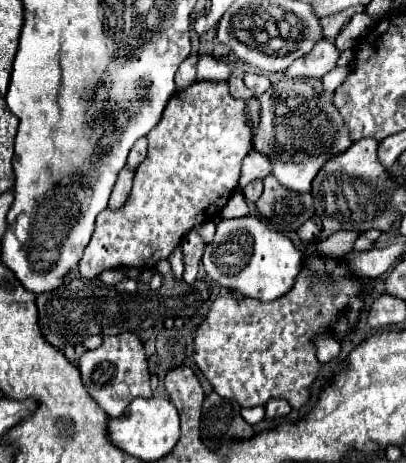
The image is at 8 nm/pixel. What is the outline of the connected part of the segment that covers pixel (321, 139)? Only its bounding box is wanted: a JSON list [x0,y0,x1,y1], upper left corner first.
[255,78,351,192]

